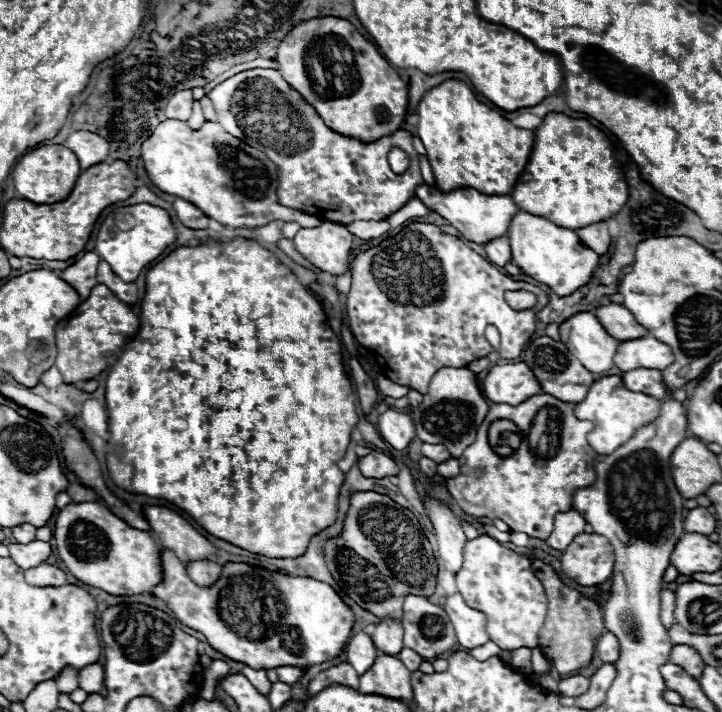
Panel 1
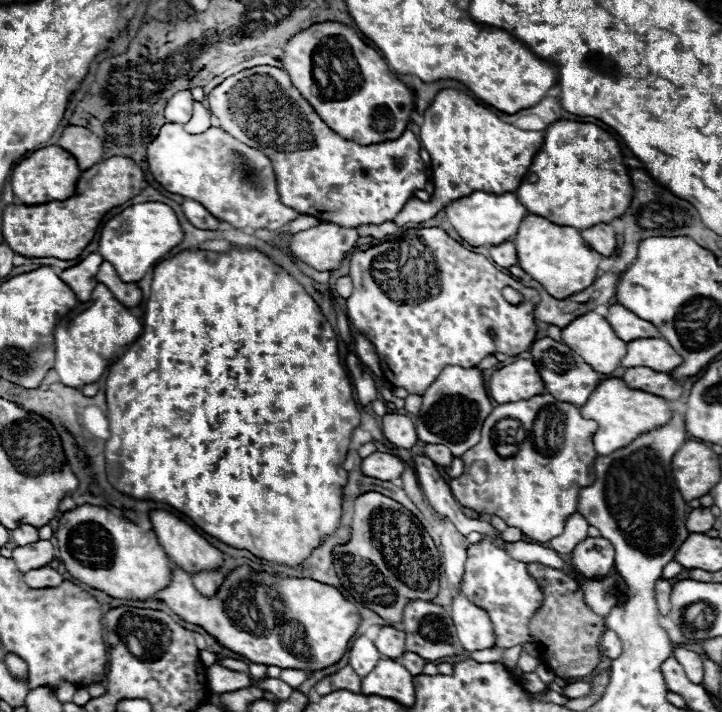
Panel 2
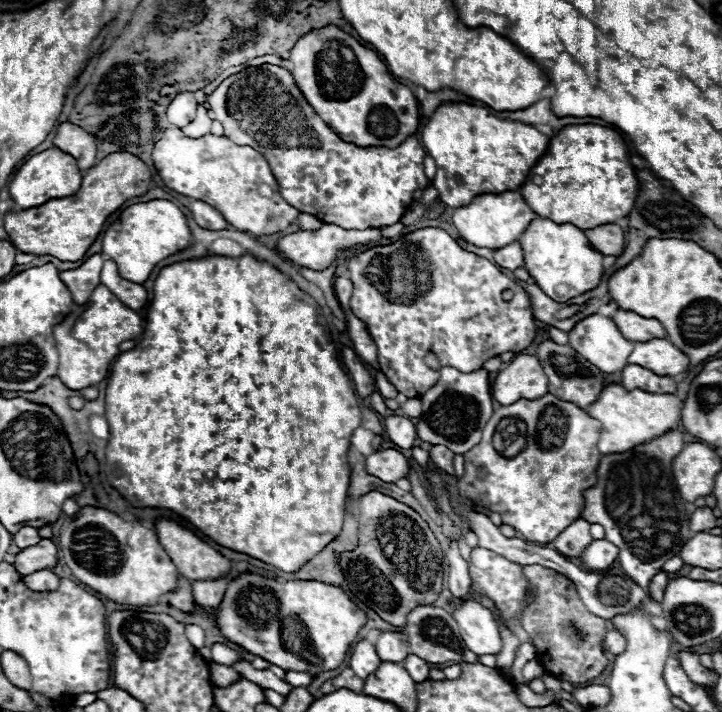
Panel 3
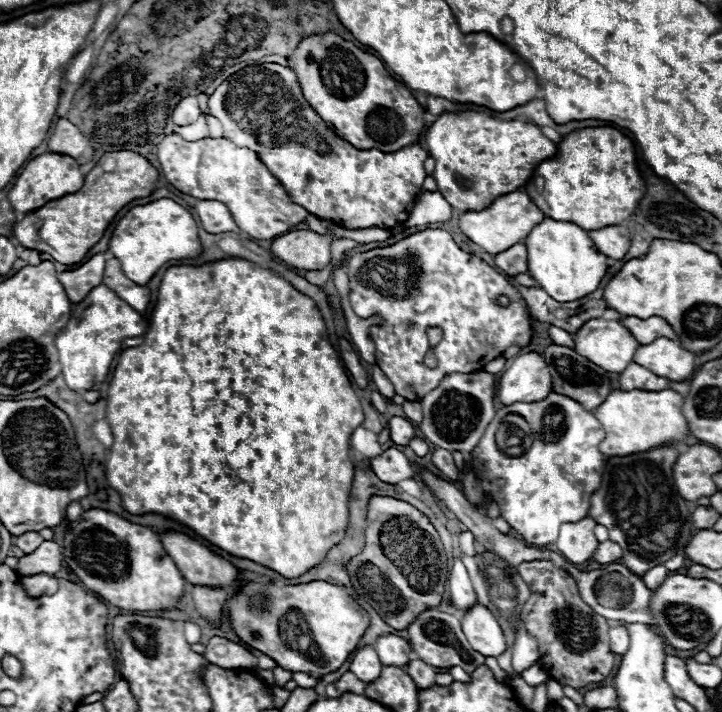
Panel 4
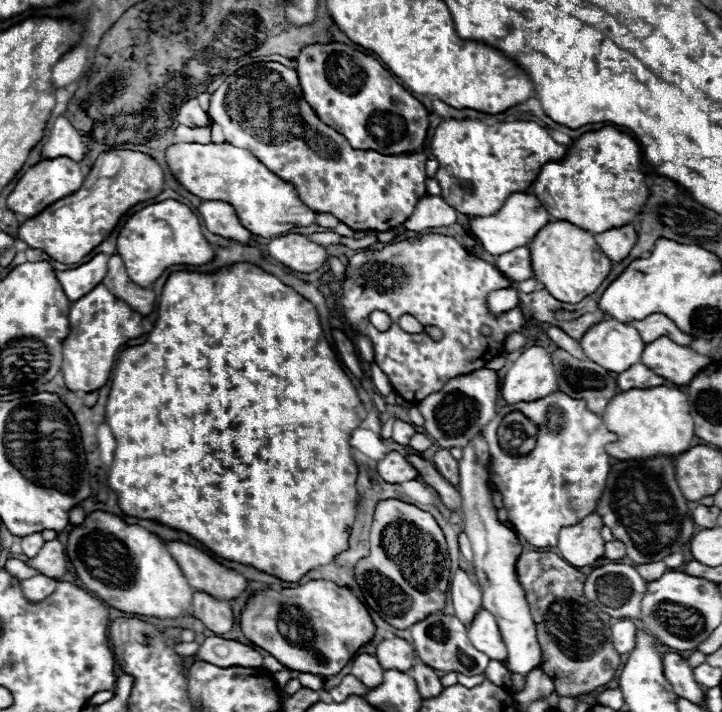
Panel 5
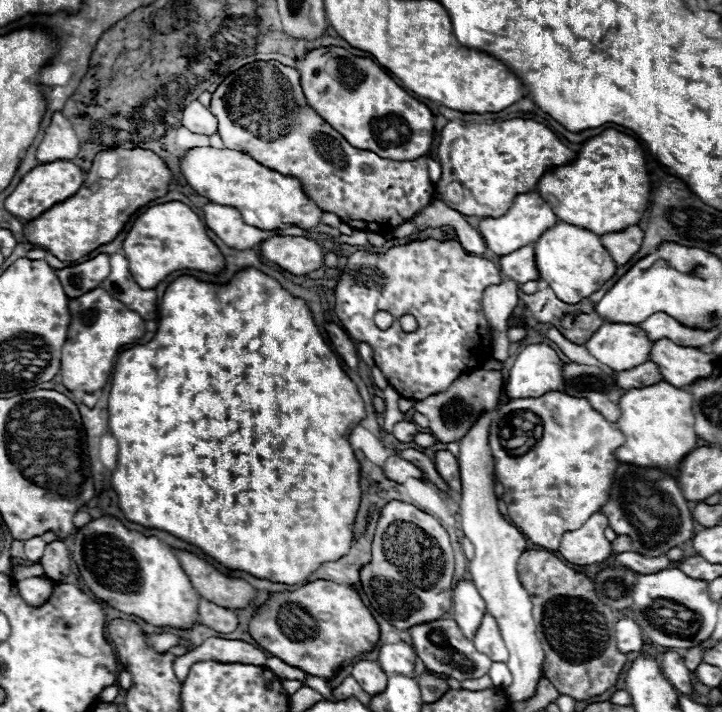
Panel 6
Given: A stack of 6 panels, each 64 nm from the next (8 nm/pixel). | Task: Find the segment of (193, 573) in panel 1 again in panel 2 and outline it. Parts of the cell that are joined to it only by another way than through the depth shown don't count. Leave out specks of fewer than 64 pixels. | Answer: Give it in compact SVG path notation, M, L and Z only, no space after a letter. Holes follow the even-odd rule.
M202 570L202 572L192 574L192 582L196 590L204 596L214 596L222 580L224 580L224 574L220 570Z

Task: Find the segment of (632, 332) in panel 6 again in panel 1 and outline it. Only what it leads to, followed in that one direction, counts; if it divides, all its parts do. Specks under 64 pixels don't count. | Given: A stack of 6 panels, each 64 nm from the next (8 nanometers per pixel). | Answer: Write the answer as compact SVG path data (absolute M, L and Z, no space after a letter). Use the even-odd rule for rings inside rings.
M578 312L574 316L570 316L568 320L564 320L560 324L560 340L566 344L566 348L580 360L580 364L584 368L588 368L588 372L592 374L604 374L608 372L614 364L612 364L612 358L614 358L614 352L616 352L616 346L618 346L618 340L612 338L604 328L602 324L598 322L598 318L594 316L594 312Z

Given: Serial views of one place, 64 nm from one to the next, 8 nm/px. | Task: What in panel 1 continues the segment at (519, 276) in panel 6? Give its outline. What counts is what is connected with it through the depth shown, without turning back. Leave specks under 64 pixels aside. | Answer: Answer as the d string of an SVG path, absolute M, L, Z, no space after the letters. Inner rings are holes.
M500 236L500 238L494 238L494 240L486 242L484 250L486 250L488 260L494 262L494 264L498 264L498 266L504 266L506 262L512 260L512 256L510 256L510 244L508 244L506 236Z

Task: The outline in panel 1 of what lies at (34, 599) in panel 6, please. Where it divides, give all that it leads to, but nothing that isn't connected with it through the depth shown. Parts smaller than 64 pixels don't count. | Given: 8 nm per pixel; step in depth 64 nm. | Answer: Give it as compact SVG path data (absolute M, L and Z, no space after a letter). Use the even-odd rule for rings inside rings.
M42 562L34 568L28 568L24 572L24 578L30 586L66 586L68 584L66 574L58 566L48 564L48 562Z

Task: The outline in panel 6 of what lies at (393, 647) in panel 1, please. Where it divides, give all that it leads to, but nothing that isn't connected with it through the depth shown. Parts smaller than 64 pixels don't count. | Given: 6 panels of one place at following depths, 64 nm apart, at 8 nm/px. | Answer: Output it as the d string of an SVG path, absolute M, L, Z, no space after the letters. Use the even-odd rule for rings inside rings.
M406 642L382 644L380 654L378 654L378 664L380 664L380 668L384 668L386 674L400 672L404 676L410 676L410 672L414 672L414 664L416 664L416 652Z

